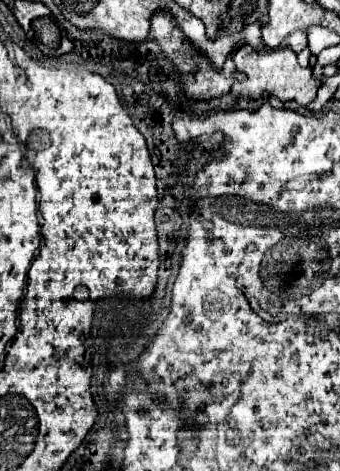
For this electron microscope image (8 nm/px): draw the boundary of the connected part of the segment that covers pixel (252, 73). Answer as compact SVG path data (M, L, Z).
M244 45L240 47L234 55L232 55L238 73L244 73L246 79L236 83L232 87L232 95L240 95L240 97L250 97L250 99L258 99L264 93L278 97L280 101L298 101L298 105L306 107L310 101L314 101L318 87L322 85L320 81L312 79L312 69L310 67L300 67L296 61L296 53L286 47L286 49L274 49L274 51L266 51L266 53L258 53L252 47Z

